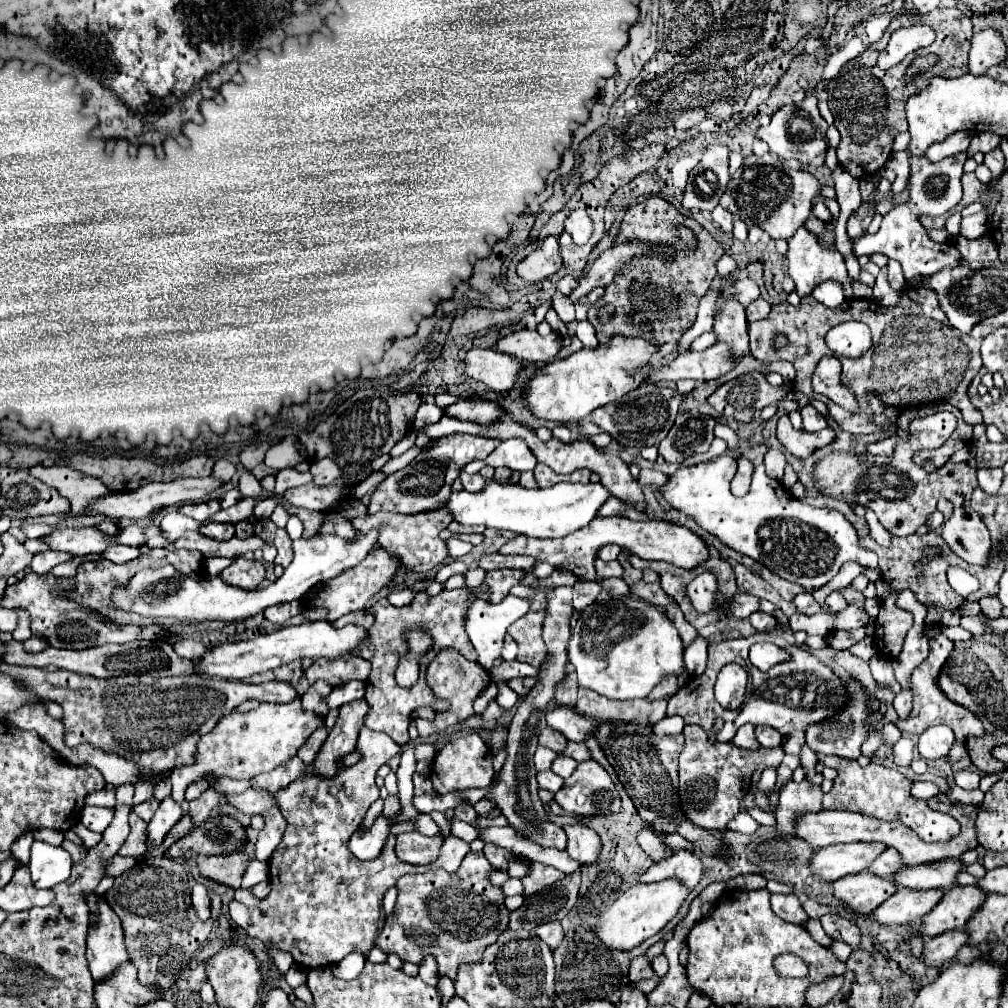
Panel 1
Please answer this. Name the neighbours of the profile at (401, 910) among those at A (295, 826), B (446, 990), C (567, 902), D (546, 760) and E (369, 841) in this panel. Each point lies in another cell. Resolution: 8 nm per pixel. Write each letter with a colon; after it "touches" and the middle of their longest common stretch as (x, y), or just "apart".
A: touches (434, 869)
B: touches (447, 976)
C: touches (508, 920)
D: apart
E: apart

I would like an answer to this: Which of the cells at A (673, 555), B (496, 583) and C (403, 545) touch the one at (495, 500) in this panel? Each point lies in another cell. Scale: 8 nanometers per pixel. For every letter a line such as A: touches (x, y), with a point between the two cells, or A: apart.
A: touches (556, 537)
B: apart
C: touches (448, 512)

